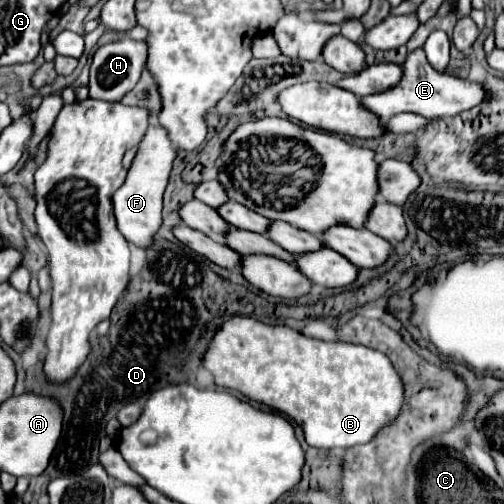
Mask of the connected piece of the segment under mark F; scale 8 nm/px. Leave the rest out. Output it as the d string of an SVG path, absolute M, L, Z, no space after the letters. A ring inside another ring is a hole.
M149 127L139 145L137 157L133 159L133 165L129 167L125 183L113 195L117 229L129 243L137 245L139 249L151 249L153 239L161 227L161 221L163 221L161 219L161 197L163 197L165 185L167 185L175 155L177 155L177 151L171 145L165 129Z

